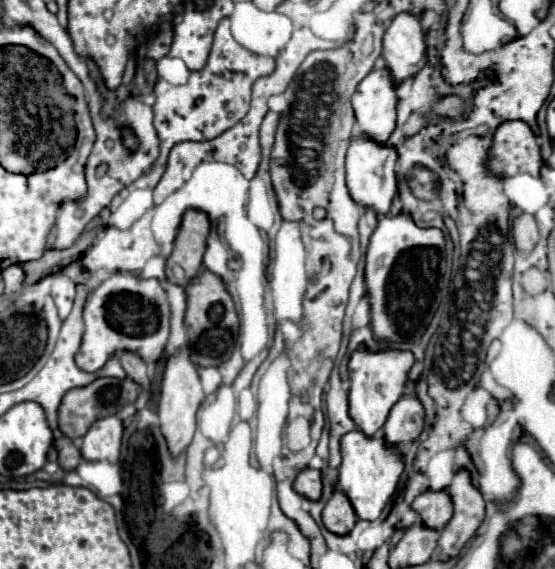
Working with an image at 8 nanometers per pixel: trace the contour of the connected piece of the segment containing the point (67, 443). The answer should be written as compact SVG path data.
M62 437L54 445L56 445L56 451L58 451L58 463L60 463L60 467L66 469L66 471L76 469L78 463L82 461L82 453L80 453L78 447L74 447L72 439Z

